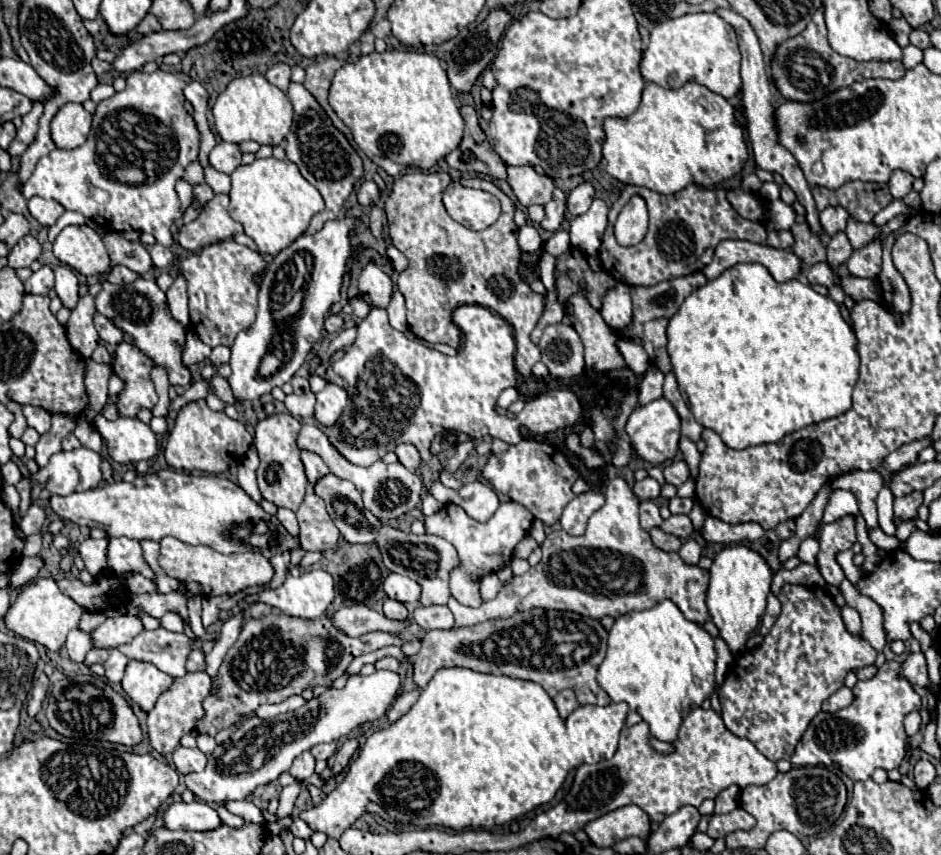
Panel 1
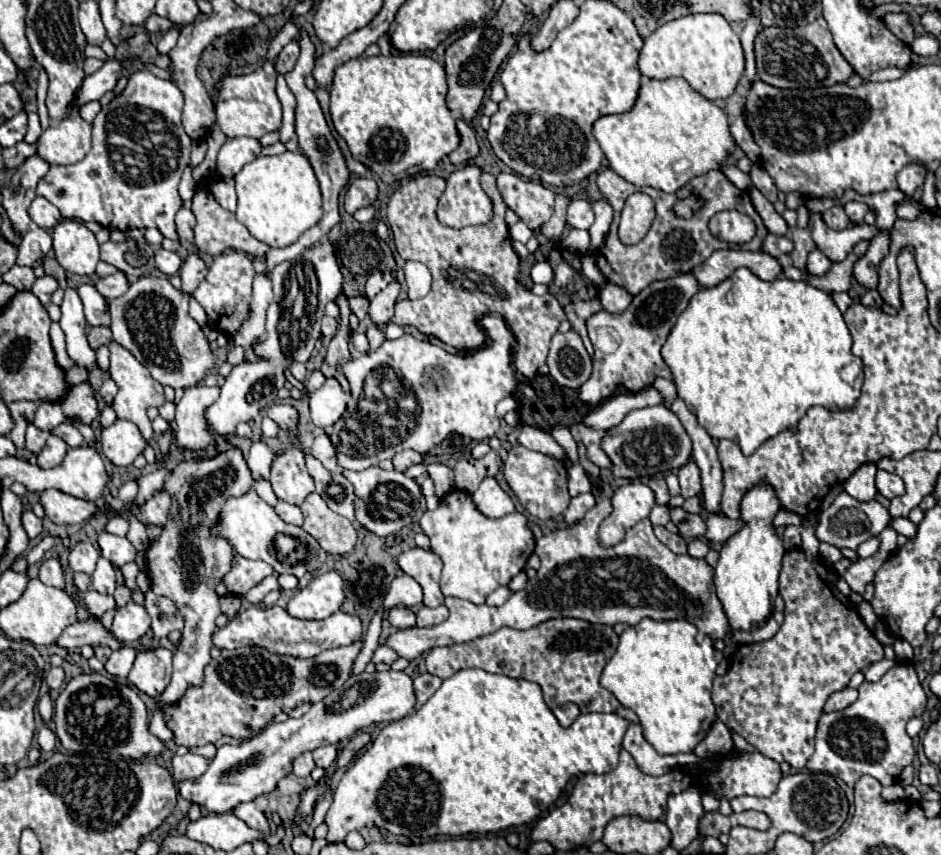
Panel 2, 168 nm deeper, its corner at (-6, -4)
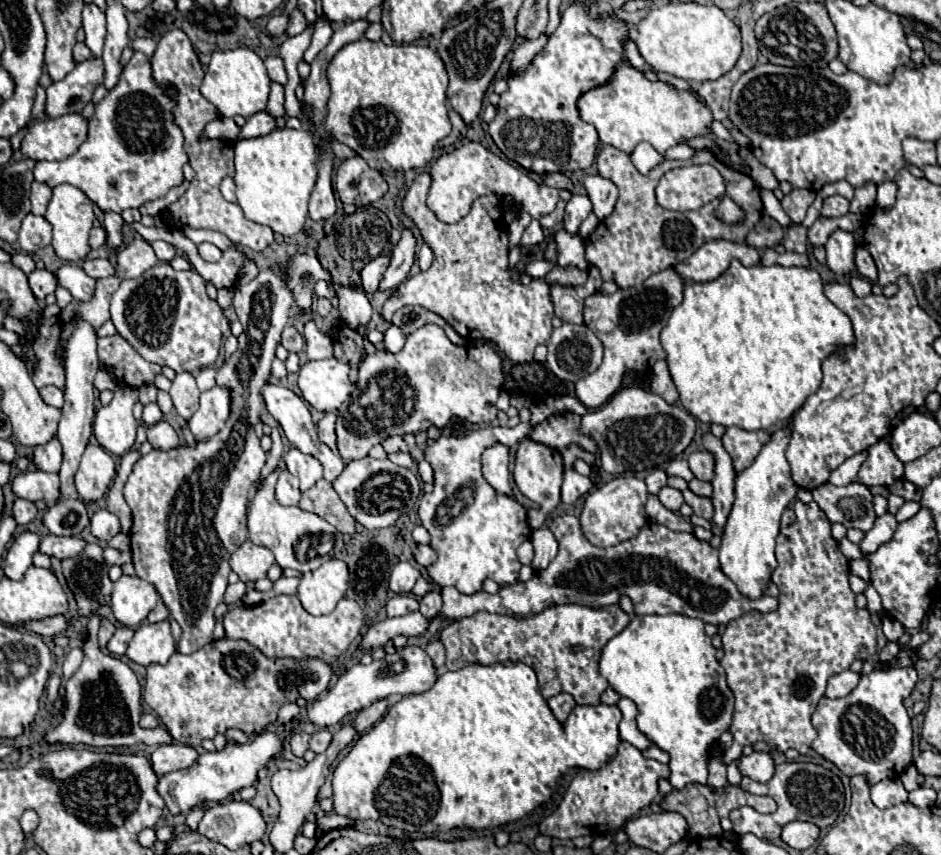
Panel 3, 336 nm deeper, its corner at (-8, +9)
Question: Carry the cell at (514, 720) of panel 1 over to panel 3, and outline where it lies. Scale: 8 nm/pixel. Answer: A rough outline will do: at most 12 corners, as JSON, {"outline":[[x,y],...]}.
{"outline":[[523,662],[445,672],[333,770],[335,812],[505,826],[615,756]]}

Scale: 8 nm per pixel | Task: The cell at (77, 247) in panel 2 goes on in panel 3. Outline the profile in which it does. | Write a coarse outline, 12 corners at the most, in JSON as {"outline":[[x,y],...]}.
{"outline":[[73,184],[53,188],[47,222],[61,260],[89,254],[93,202]]}

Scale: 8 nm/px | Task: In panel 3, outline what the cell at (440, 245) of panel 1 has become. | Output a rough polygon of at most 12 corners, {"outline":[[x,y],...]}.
{"outline":[[419,174],[403,210],[435,254],[385,302],[439,314],[517,364],[549,340],[543,278],[513,282],[501,200],[445,224]]}

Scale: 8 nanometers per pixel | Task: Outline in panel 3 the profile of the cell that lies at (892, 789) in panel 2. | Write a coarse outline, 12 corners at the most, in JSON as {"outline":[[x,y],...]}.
{"outline":[[899,778],[883,780],[871,788],[877,808],[907,802]]}

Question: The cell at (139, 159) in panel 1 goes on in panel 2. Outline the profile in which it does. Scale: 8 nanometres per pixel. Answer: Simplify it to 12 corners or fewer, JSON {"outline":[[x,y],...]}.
{"outline":[[135,71],[37,195],[179,241],[183,93]]}

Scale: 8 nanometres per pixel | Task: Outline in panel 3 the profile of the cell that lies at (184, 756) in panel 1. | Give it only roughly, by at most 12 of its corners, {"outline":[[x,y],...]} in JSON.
{"outline":[[163,744],[151,754],[155,774],[189,768],[197,750]]}

